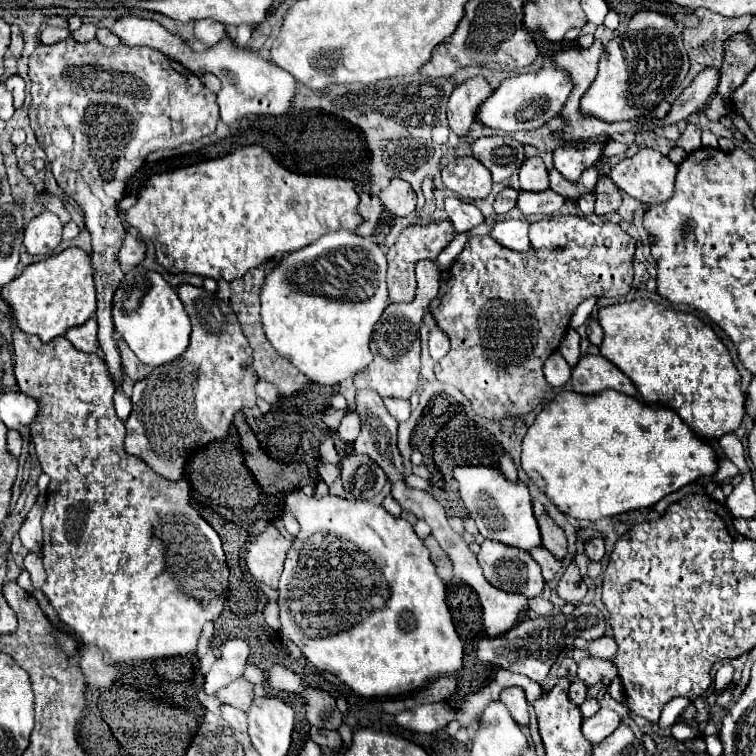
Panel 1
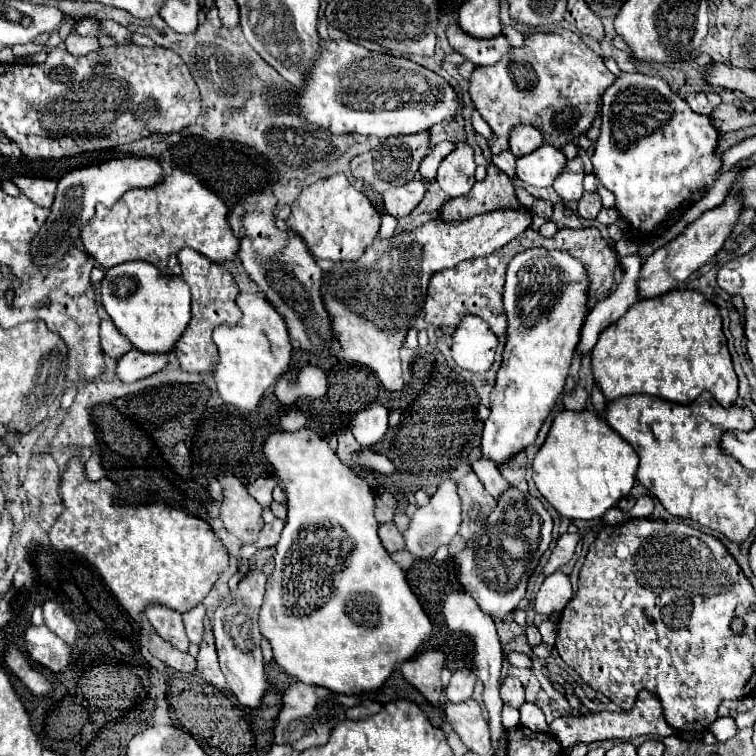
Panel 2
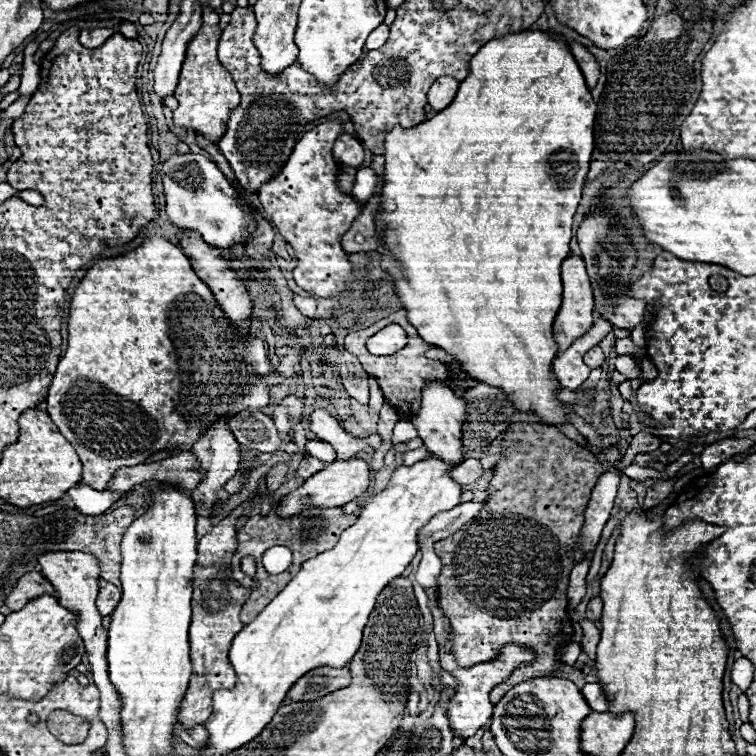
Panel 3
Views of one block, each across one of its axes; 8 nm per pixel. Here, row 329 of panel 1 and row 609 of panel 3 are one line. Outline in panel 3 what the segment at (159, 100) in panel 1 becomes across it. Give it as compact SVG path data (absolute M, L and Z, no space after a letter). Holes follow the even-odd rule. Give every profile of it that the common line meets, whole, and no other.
M108 582L104 588L100 588L100 592L98 592L98 600L96 600L96 606L98 606L98 610L100 610L102 616L112 614L118 602L120 602L120 590L118 590L114 584Z

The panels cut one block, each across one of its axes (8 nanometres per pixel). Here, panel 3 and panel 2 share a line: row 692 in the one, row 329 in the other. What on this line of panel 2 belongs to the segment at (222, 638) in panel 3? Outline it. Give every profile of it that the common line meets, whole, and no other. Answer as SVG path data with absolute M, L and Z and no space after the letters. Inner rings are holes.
M182 248L178 252L178 260L182 266L182 278L186 280L186 284L190 286L192 292L192 320L188 324L188 328L184 330L184 334L180 336L180 340L176 342L176 356L180 360L182 370L186 372L212 372L214 364L216 364L216 344L212 342L212 330L218 324L236 324L242 316L240 308L236 306L236 296L238 296L238 286L232 278L232 274L222 266L216 264L212 260L208 260L206 256L198 254L192 248Z

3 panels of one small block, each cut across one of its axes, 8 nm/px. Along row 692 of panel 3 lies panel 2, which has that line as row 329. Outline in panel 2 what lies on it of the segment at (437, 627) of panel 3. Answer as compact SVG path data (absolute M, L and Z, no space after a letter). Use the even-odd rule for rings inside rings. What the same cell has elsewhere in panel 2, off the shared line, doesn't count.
M464 316L452 334L452 358L468 372L486 372L494 362L496 336L478 316Z

